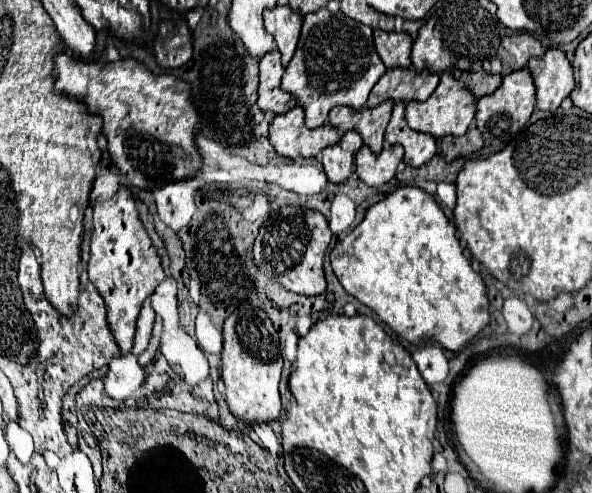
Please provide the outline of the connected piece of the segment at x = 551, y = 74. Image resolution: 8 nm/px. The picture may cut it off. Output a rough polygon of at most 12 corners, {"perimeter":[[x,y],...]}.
{"perimeter":[[563,52],[527,62],[537,108],[555,110],[575,88]]}

